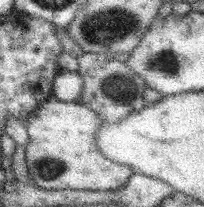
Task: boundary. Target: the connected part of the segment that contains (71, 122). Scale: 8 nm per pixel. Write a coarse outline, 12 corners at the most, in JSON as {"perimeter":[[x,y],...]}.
{"perimeter":[[54,95],[28,119],[28,174],[107,191],[133,168],[96,142],[97,112]]}

